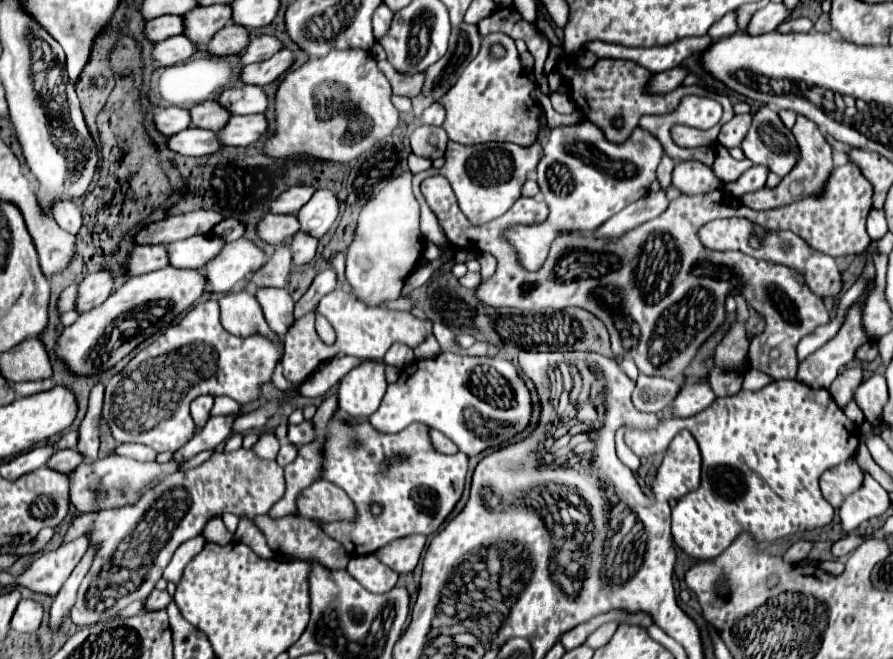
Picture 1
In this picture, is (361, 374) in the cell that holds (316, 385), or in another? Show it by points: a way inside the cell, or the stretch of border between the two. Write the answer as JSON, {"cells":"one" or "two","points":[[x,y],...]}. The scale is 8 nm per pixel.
{"cells":"two","points":[[338,385],[339,382],[354,367],[356,367],[356,365],[359,365],[363,360]]}

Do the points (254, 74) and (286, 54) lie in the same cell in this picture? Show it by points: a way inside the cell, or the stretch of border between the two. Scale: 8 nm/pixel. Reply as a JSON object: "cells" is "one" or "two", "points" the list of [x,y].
{"cells":"one","points":[[265,78]]}

